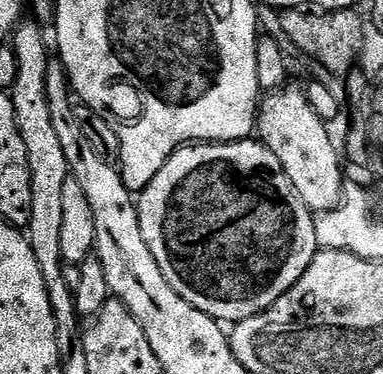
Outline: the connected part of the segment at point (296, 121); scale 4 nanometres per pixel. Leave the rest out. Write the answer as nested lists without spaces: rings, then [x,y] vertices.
[[[288,83],[282,89],[272,89],[262,98],[257,110],[257,137],[273,155],[277,155],[285,175],[289,175],[297,195],[311,208],[312,214],[322,215],[330,209],[336,209],[343,200],[345,180],[341,153],[335,150],[331,142],[328,122],[322,121],[313,111],[306,92],[298,89],[294,83]]]

